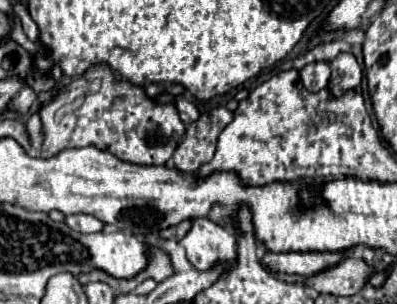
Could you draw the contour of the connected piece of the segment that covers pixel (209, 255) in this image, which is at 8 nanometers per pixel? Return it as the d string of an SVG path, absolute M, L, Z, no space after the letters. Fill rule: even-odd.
M195 219L191 231L181 239L187 259L199 271L209 271L217 263L231 263L237 259L237 237L231 229L221 227L209 219Z

